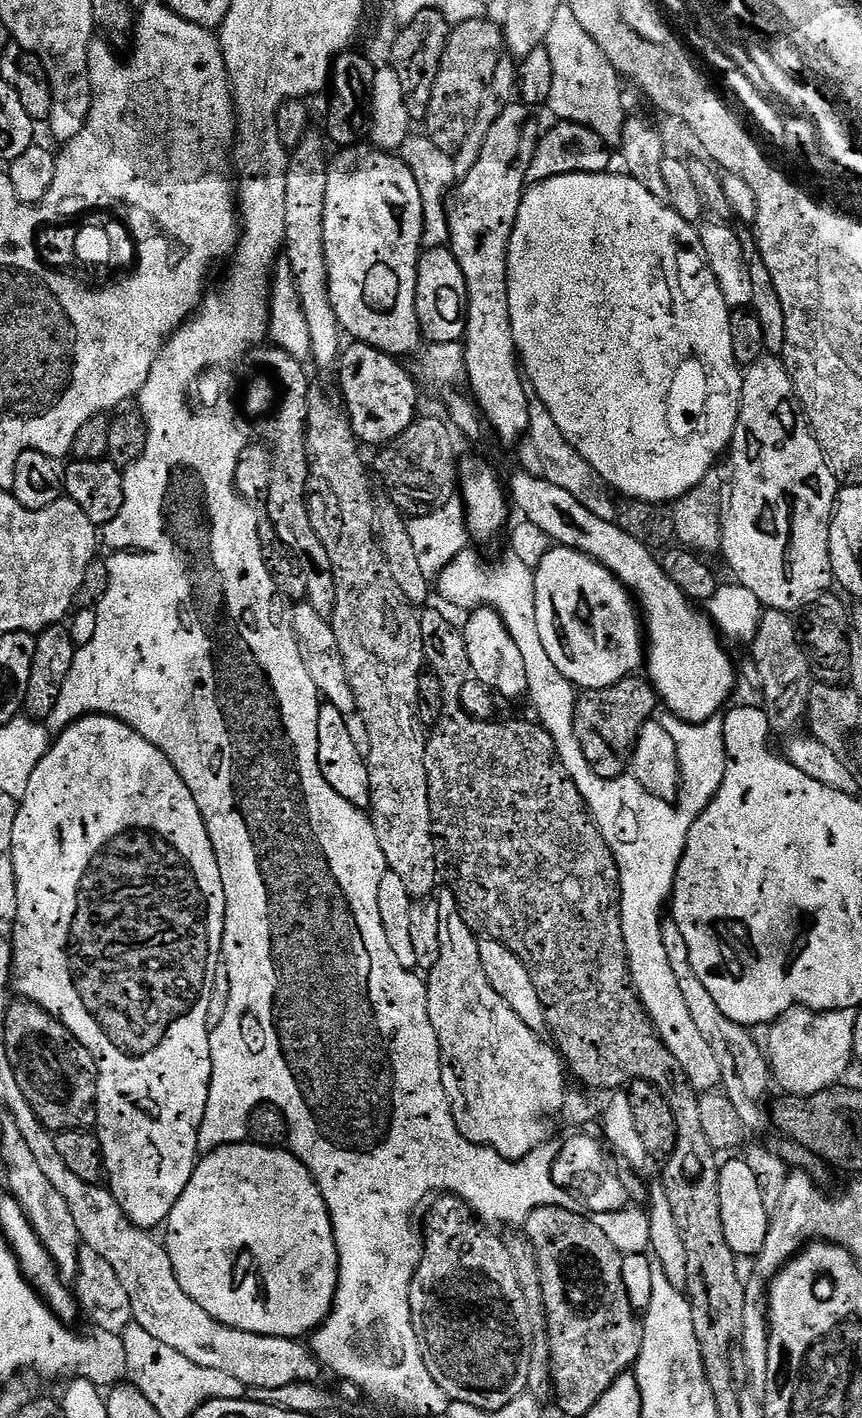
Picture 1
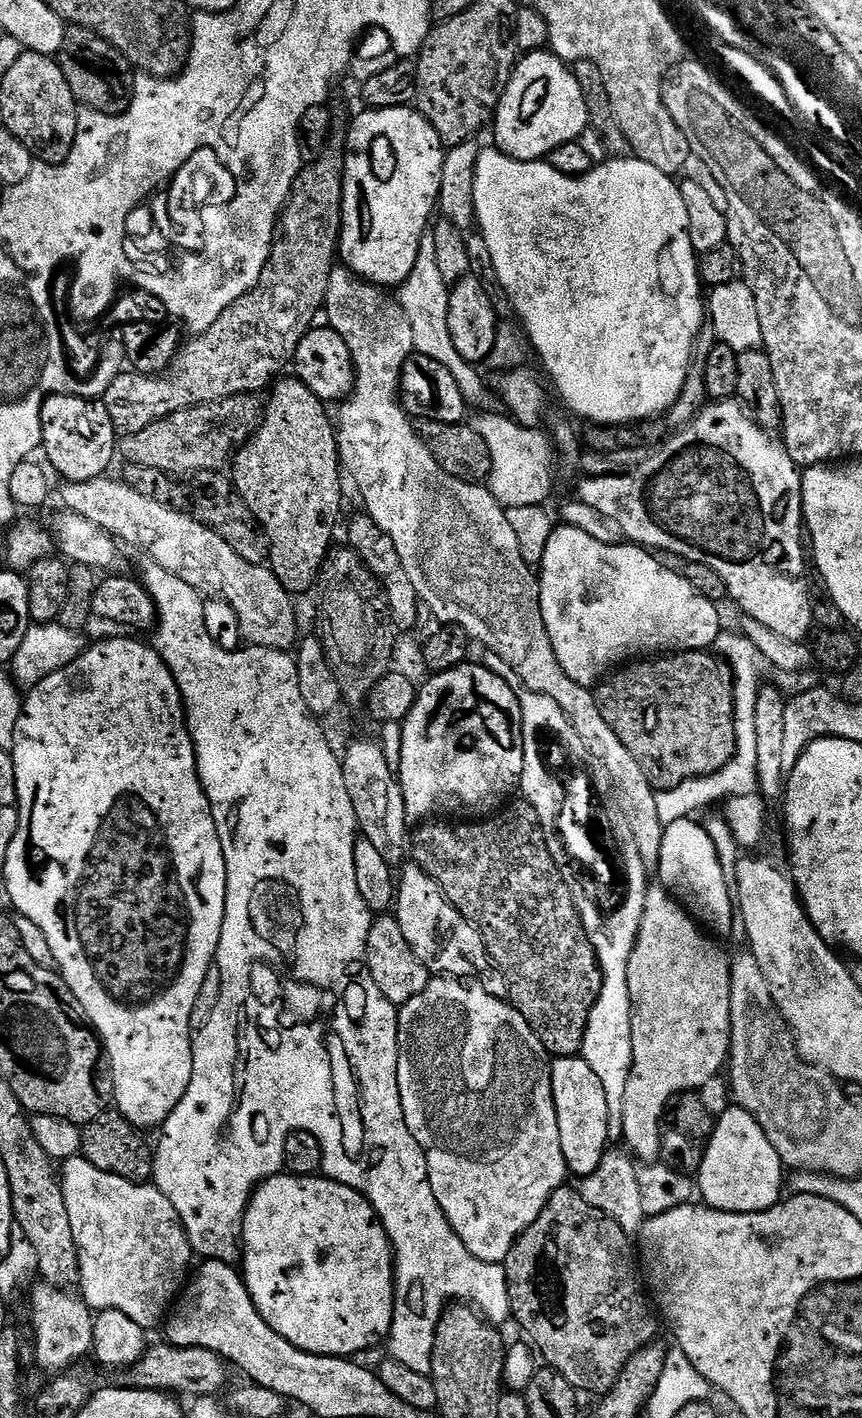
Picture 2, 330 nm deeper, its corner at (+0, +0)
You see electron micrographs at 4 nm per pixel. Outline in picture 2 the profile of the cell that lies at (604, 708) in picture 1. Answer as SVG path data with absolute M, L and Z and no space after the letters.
M715 651L678 652L629 663L613 671L595 689L594 695L602 710L602 718L606 718L610 730L618 734L622 746L634 754L634 762L642 766L652 781L652 787L657 790L676 788L695 776L714 774L722 770L722 766L726 766L736 753L736 699L732 667Z

